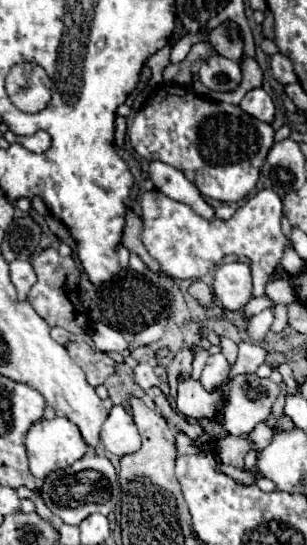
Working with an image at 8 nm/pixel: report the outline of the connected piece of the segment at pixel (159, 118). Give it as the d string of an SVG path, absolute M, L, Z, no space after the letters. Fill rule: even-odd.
M165 84L135 114L129 140L145 160L159 160L181 170L203 196L239 202L255 190L259 170L275 142L275 130L245 114L241 106L205 100L183 86Z

